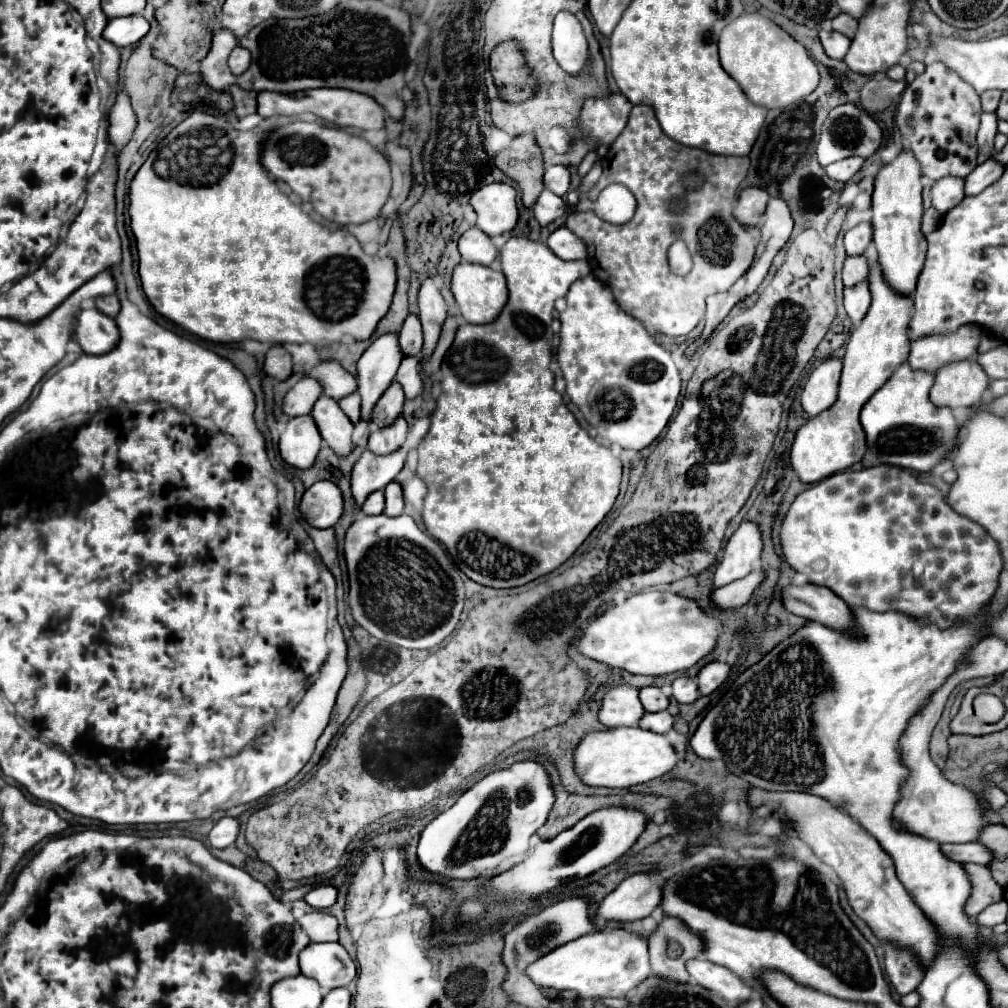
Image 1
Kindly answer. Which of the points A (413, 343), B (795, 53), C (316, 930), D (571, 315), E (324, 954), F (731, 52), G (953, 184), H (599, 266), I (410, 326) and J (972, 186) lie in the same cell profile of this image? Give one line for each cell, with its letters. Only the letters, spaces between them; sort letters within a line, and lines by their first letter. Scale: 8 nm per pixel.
A I
B F
C
D
E
G
H
J

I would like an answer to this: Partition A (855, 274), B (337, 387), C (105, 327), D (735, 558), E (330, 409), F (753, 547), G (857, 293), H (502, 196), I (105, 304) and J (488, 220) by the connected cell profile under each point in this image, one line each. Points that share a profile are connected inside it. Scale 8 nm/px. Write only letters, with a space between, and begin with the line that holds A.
A
B
C
D F
E
G
H J
I

